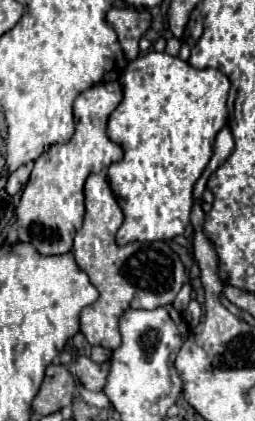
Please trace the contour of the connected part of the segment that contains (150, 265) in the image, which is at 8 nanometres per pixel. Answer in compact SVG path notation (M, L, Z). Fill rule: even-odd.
M90 174L84 184L86 214L84 226L74 238L72 254L88 280L96 286L100 298L86 306L80 314L80 332L92 346L104 346L116 350L120 346L118 318L128 308L146 308L154 310L158 306L172 304L182 284L188 280L186 268L180 262L178 254L166 242L132 242L126 246L112 246L116 230L120 228L124 214L110 190L108 180L102 174Z

